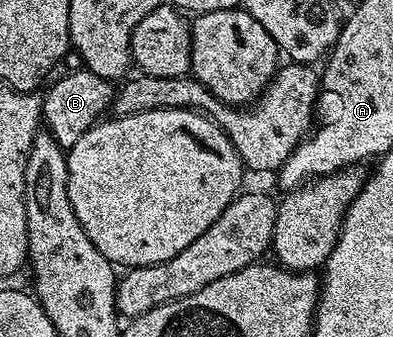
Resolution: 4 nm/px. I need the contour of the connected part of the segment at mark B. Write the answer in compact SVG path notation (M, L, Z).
M85 69L66 71L63 76L63 79L56 80L54 84L51 82L45 88L42 95L42 123L59 147L68 149L76 145L76 141L80 141L80 137L84 137L84 133L88 133L88 129L111 110L116 87L111 80Z

